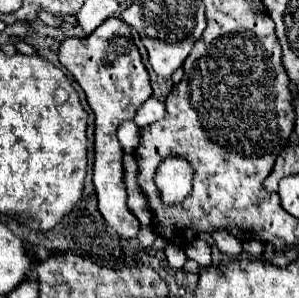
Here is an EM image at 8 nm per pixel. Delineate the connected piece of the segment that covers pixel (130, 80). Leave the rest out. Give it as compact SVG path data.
M110 18L102 28L96 28L90 36L66 38L58 50L62 66L76 78L86 92L88 104L96 116L96 144L94 144L94 186L98 192L98 210L104 220L124 238L136 238L140 222L128 210L126 184L124 184L124 150L116 136L122 122L132 120L136 110L152 96L148 70L142 64L140 52L132 40L130 26L120 18Z

